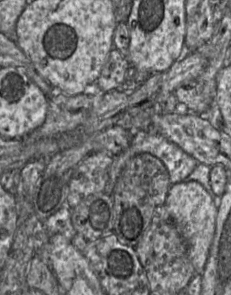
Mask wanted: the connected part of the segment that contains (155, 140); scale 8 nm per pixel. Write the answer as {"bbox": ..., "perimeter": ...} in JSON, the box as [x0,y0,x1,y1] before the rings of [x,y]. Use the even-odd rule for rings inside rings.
{"bbox":[104,130,199,196],"perimeter":[[[148,130],[135,131],[129,147],[113,157],[104,190],[106,194],[112,196],[115,184],[128,161],[141,153],[149,153],[163,162],[168,170],[171,185],[185,181],[199,163],[159,133]]]}

